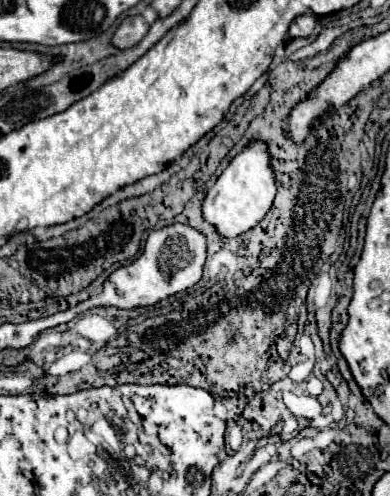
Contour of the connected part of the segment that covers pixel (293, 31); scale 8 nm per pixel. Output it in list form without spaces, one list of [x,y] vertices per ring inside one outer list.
[[[298,16],[290,24],[290,38],[308,38],[316,26],[316,16]]]

